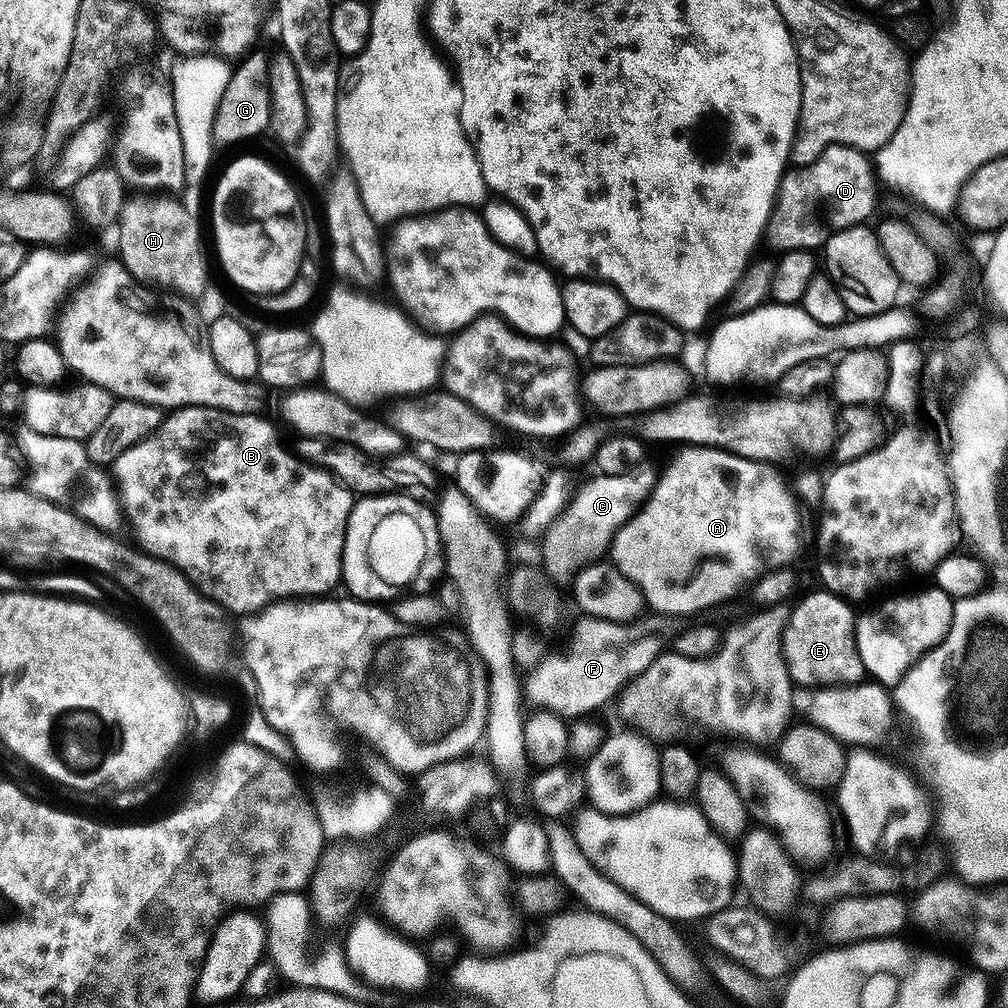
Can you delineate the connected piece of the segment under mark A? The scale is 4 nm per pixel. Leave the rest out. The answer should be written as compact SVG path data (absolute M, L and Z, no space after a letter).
M684 446L680 453L665 466L657 475L656 484L652 487L652 493L648 496L648 501L641 506L634 515L626 521L618 530L618 534L612 540L610 549L611 563L616 565L617 570L626 574L634 586L638 586L644 595L647 607L653 613L665 616L675 616L683 618L694 612L704 612L714 604L722 600L728 600L735 592L747 589L756 583L766 571L764 565L764 551L768 551L768 556L776 566L788 566L793 562L796 551L800 548L800 508L796 505L796 496L788 489L788 484L784 481L784 476L779 472L777 465L763 460L751 460L745 456L739 456L733 452L728 452L724 448L708 448L705 446Z

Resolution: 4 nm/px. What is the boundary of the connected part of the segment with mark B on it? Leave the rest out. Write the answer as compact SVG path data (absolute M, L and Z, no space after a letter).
M177 408L169 411L165 415L164 421L161 422L156 429L154 429L150 435L142 442L138 442L134 446L130 446L130 450L126 450L126 454L122 454L117 458L114 465L114 480L118 485L118 499L122 505L123 515L126 517L126 524L132 527L132 532L136 535L135 543L139 545L143 551L148 552L152 556L157 556L160 560L165 560L167 564L173 564L181 574L192 585L199 590L207 600L213 600L216 604L220 605L224 609L225 613L232 614L232 612L240 612L239 614L251 614L253 612L259 612L261 608L267 608L269 604L279 601L281 598L287 597L287 592L302 592L298 594L305 594L310 598L320 598L331 590L335 584L339 585L342 580L342 569L344 567L344 539L346 538L346 526L348 525L348 519L352 513L352 505L354 503L354 493L352 489L348 488L344 484L341 484L331 472L325 470L325 468L318 468L315 464L308 464L305 460L301 460L296 455L295 451L284 449L284 444L280 441L280 436L276 433L276 428L270 421L264 420L260 416L247 416L246 414L234 414L233 412L223 412L217 408Z

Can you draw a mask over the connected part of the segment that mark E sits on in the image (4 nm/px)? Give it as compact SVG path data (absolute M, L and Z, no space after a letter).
M819 590L820 592L812 592L809 596L804 596L800 601L795 601L796 609L793 607L788 613L788 625L784 627L784 661L788 667L788 673L792 679L793 685L800 686L805 684L805 689L815 690L818 688L834 688L845 684L858 684L865 679L864 663L862 662L862 654L858 654L858 642L856 641L856 621L857 613L852 613L853 605L847 600L843 600L841 596L836 596L833 592L827 590Z

